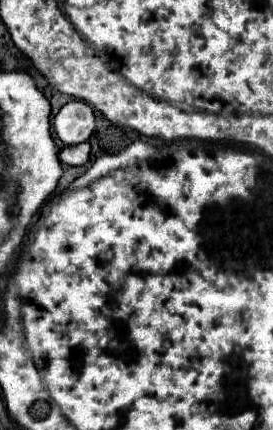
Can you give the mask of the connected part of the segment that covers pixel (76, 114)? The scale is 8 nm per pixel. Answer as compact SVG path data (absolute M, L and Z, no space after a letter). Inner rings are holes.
M81 100L67 102L53 120L55 134L63 144L87 142L95 128L95 116L89 104Z

